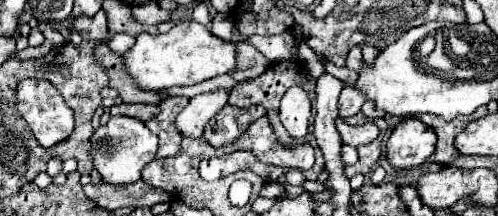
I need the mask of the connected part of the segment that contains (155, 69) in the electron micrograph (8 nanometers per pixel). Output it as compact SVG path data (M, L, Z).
M186 21L174 25L168 33L140 33L134 47L130 47L122 59L124 71L140 89L162 89L174 85L194 85L232 71L236 63L236 51L234 43L226 43L214 37L204 25L196 21Z

